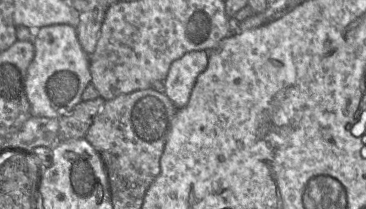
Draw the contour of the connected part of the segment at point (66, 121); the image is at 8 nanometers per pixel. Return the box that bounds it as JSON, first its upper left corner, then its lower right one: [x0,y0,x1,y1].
[59,96,106,140]

